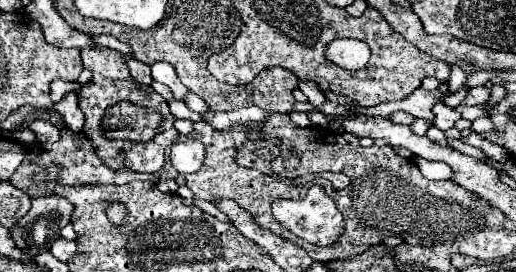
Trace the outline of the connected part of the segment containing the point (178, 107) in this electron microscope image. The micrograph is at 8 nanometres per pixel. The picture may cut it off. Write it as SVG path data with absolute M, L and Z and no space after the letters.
M173 99L173 101L169 103L169 107L171 107L171 111L173 111L173 115L175 115L177 119L191 119L193 122L203 121L200 114L191 111L183 101L175 101L175 99Z

